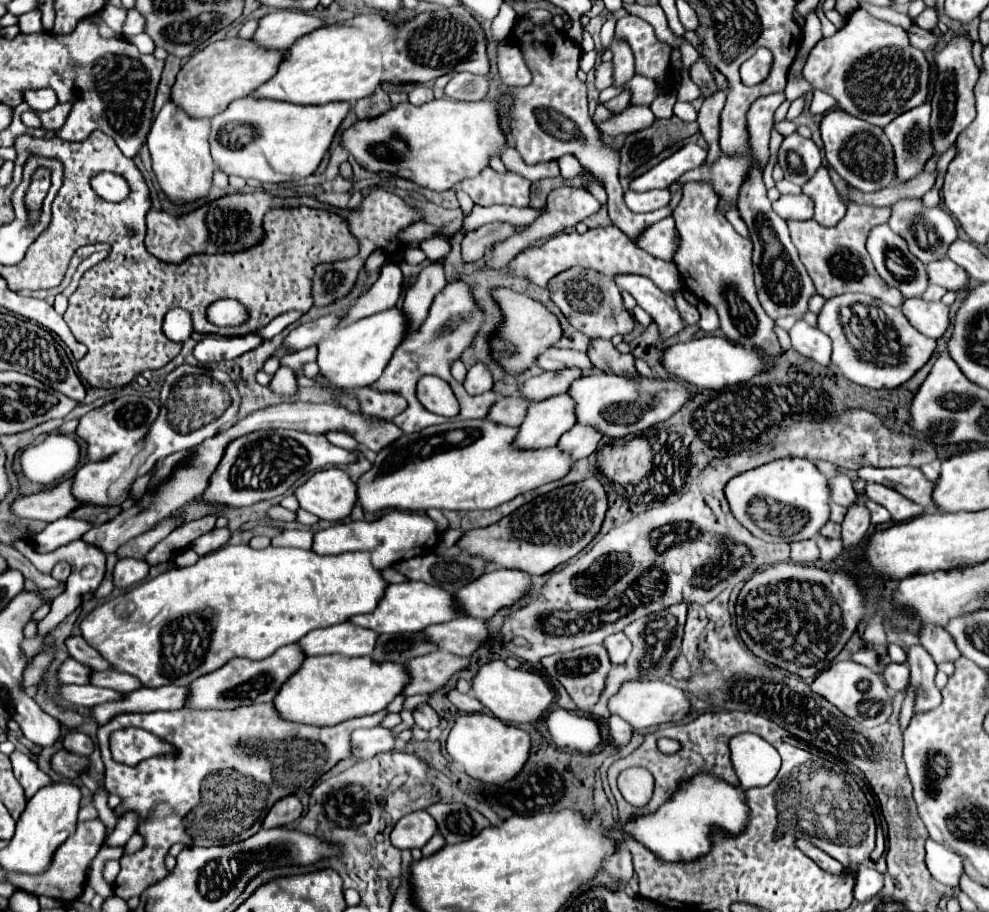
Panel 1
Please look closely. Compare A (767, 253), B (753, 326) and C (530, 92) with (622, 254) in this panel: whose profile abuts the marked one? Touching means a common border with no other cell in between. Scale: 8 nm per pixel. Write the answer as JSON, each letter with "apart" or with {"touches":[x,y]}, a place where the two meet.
{"A":"apart","B":{"touches":[679,273]},"C":{"touches":[624,233]}}

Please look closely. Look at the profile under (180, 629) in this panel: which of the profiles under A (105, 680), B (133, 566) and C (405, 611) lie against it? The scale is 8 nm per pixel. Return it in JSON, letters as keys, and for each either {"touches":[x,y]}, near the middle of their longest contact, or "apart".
{"A":{"touches":[128,674]},"B":{"touches":[134,585]},"C":{"touches":[375,606]}}

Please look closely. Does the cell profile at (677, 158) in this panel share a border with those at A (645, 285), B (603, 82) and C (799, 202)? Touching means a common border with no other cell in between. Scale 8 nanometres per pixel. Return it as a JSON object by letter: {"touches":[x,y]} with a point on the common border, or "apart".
{"A":"apart","B":"apart","C":"apart"}

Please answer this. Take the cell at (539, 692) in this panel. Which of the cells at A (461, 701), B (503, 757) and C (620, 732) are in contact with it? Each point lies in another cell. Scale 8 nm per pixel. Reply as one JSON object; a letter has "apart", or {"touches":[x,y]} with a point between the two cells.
{"A":{"touches":[476,697]},"B":{"touches":[505,721]},"C":"apart"}

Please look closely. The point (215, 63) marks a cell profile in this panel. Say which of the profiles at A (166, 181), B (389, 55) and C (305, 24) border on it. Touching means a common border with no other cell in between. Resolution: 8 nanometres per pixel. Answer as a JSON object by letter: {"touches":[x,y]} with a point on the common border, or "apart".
{"A":{"touches":[186,113]},"B":{"touches":[271,76]},"C":{"touches":[264,48]}}

